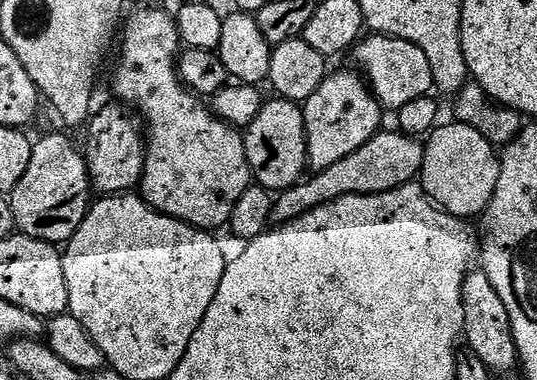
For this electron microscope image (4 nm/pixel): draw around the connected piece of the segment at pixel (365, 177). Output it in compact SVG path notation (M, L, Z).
M382 131L375 134L370 141L363 143L359 151L351 151L347 159L339 159L339 163L331 163L331 167L314 172L308 179L284 190L274 200L273 221L284 223L294 221L307 211L323 207L335 199L343 199L347 195L375 195L389 193L404 185L416 182L421 176L425 146L416 136L405 132Z

